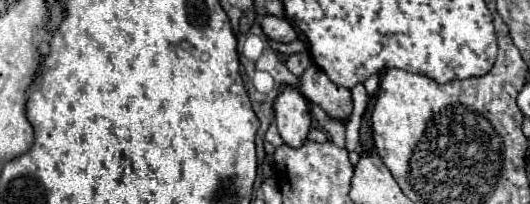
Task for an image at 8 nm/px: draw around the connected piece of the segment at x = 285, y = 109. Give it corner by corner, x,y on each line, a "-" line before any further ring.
286,86
274,102
274,114
284,144
300,148
312,128
312,112
308,100
300,94
298,88

